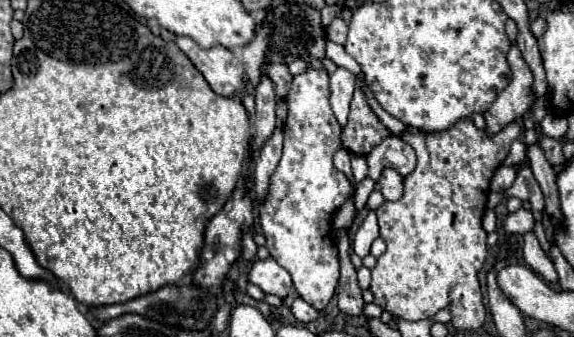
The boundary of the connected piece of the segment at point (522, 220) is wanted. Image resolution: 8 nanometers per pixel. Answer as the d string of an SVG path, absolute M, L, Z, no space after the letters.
M519 209L513 215L507 215L503 219L503 229L511 235L523 235L533 229L533 215L527 209Z

